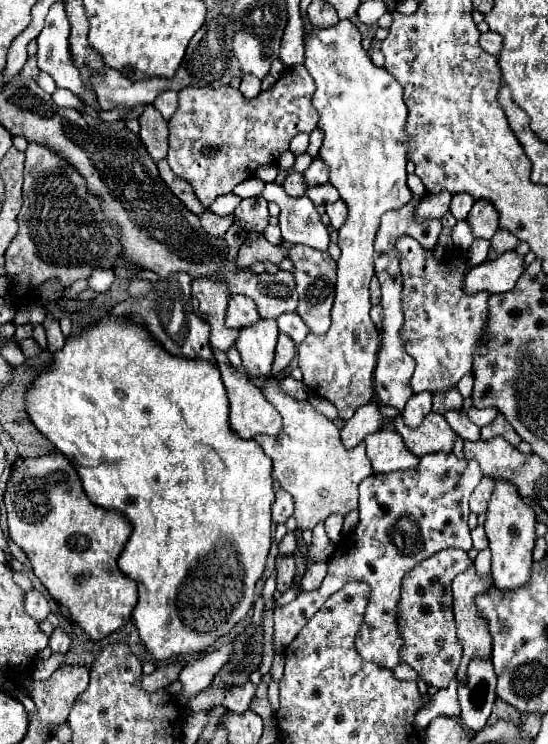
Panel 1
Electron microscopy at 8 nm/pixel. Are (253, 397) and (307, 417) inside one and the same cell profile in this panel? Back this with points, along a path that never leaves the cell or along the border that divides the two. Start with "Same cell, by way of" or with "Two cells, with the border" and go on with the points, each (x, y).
Two cells, with the border (253, 439), (261, 434), (278, 438), (279, 434), (283, 431), (282, 416), (265, 398), (263, 391)

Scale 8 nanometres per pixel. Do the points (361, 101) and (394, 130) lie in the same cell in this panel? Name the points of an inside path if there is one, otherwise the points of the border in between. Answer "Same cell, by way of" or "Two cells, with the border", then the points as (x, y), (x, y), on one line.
Same cell, by way of (387, 126), (394, 129)

